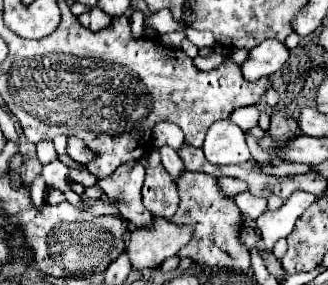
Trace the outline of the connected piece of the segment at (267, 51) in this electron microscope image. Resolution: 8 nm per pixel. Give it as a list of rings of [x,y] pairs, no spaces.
[[[266,39],[258,47],[254,47],[248,55],[248,59],[242,65],[242,73],[246,81],[256,81],[260,77],[268,77],[282,69],[282,65],[288,61],[290,51],[282,41]]]

